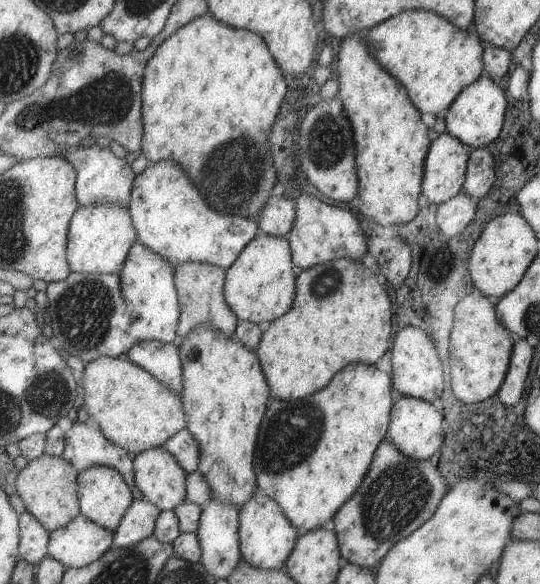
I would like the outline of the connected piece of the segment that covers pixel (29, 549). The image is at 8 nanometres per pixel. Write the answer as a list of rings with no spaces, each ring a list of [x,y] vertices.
[[[23,512],[18,517],[19,544],[17,547],[19,557],[32,565],[37,564],[47,555],[49,531],[28,512]]]

